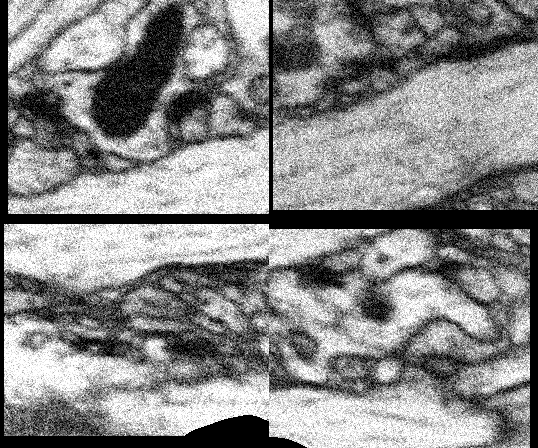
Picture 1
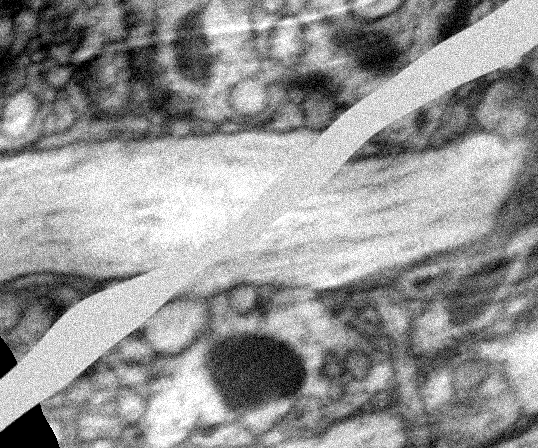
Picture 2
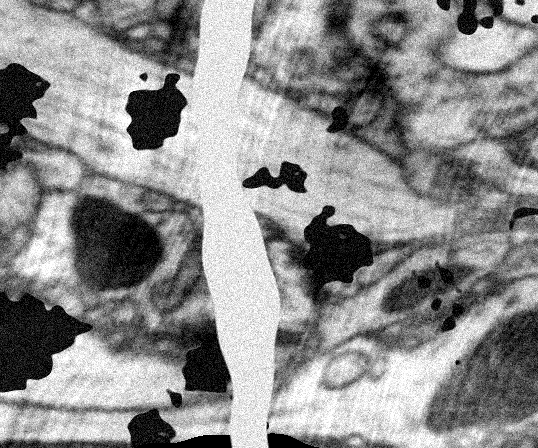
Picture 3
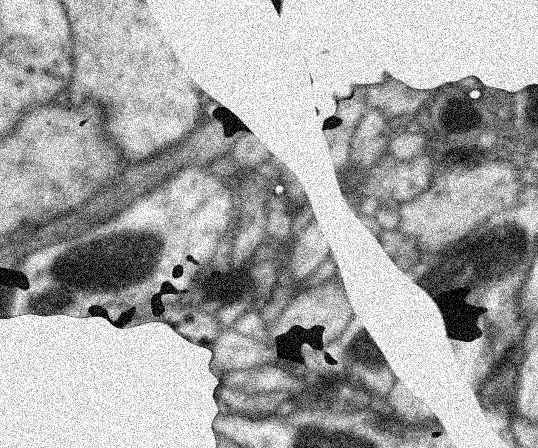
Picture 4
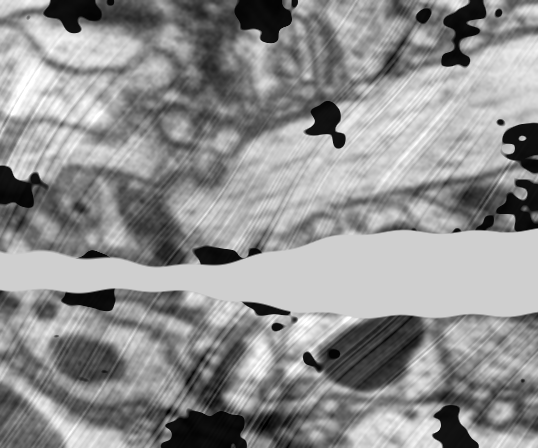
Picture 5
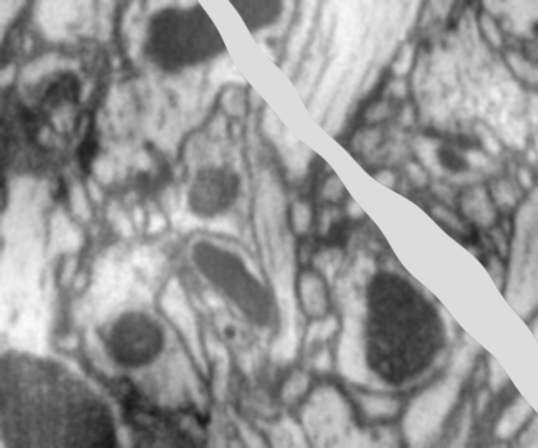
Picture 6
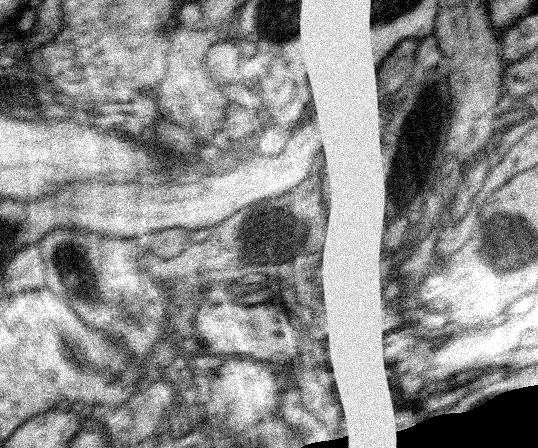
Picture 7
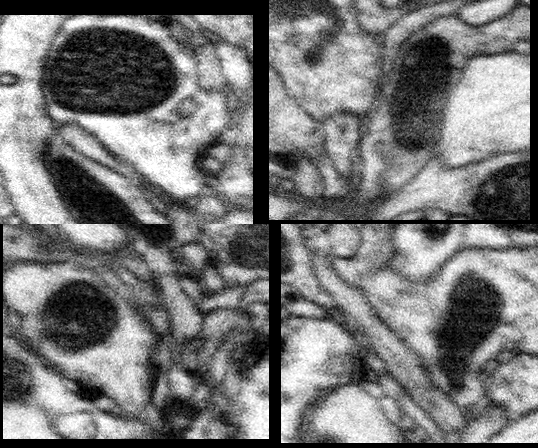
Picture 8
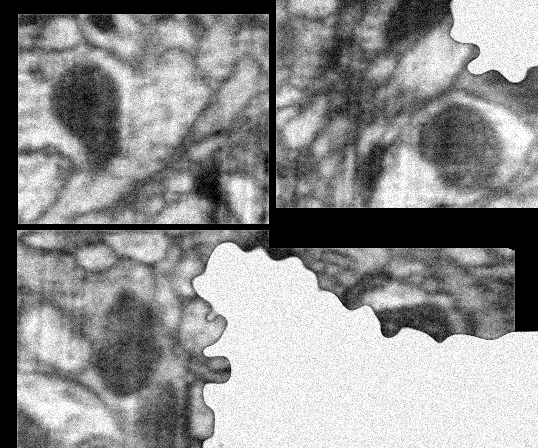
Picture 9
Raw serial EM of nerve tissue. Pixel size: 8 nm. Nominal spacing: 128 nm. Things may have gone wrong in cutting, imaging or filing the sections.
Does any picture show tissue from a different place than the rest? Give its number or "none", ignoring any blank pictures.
4

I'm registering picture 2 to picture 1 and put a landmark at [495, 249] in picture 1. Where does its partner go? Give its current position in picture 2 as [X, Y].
[106, 373]

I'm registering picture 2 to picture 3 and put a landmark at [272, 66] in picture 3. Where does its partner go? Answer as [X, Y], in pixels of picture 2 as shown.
[229, 112]

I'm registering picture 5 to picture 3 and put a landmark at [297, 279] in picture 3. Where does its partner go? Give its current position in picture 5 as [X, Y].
[246, 361]

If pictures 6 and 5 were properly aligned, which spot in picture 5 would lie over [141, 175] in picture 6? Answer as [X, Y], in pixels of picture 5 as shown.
[235, 365]

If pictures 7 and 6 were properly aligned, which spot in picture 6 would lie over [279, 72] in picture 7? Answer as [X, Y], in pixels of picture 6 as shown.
[340, 271]

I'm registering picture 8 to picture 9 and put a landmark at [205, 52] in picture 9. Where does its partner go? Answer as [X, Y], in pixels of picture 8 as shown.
[354, 234]

